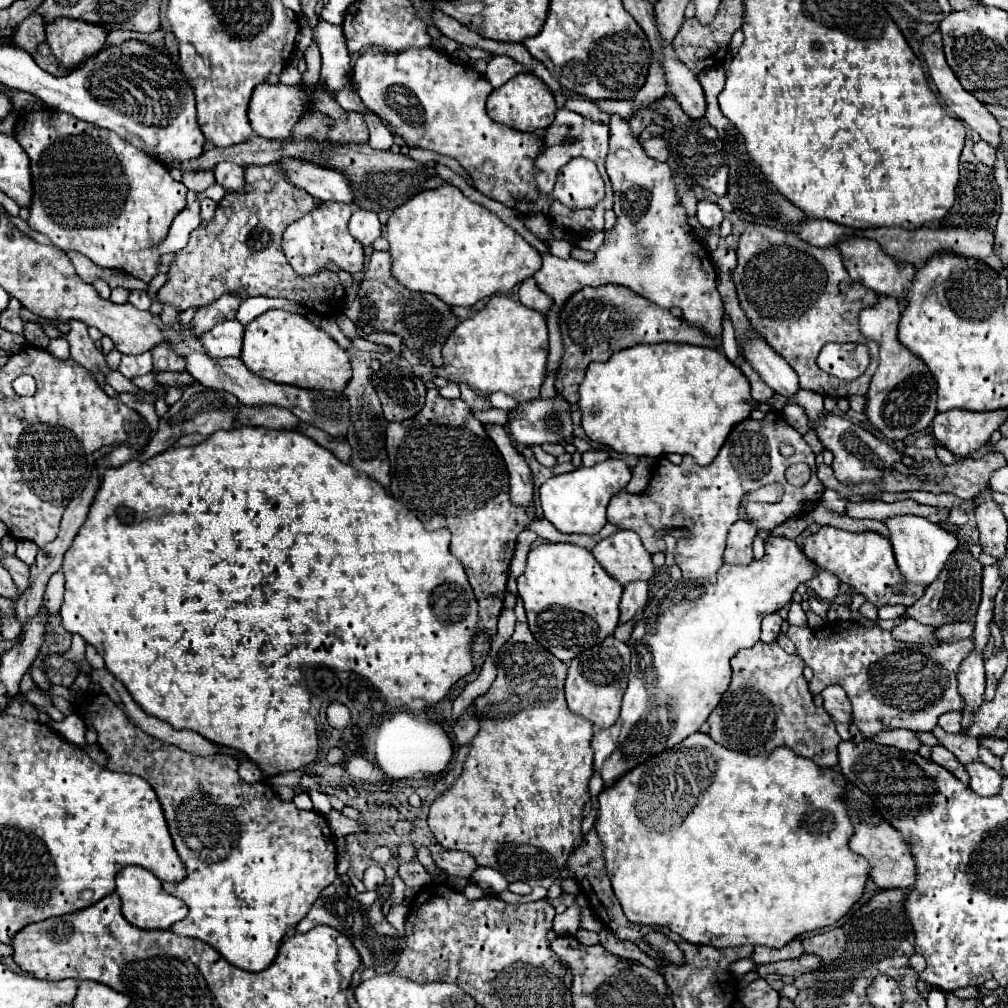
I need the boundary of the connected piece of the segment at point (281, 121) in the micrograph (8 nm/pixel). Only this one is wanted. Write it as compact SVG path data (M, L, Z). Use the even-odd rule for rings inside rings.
M263 82L255 86L249 102L251 128L263 138L287 140L307 102L303 88Z

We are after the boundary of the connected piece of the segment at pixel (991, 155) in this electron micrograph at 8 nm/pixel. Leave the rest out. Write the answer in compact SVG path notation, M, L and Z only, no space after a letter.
M979 140L975 146L973 146L973 154L975 154L975 158L979 160L979 162L983 162L985 166L989 166L989 168L995 168L995 150L991 148L991 146L987 146L987 142L983 142L983 140Z

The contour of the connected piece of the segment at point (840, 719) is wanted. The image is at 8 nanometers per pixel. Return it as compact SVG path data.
M827 686L821 692L821 696L825 700L825 710L831 714L835 724L849 726L853 716L851 716L851 704L849 704L849 698L847 698L845 690L841 686Z

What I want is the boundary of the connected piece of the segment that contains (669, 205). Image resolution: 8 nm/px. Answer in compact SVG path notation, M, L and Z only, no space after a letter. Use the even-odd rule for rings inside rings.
M611 114L611 140L607 154L607 174L613 186L613 210L617 222L611 230L605 230L605 242L595 252L595 258L585 264L575 258L543 256L543 266L535 274L537 286L551 296L553 306L547 312L549 324L549 360L547 374L557 372L563 356L563 338L559 330L559 314L571 296L585 286L623 284L637 294L649 298L661 308L679 306L683 316L691 324L703 326L707 336L721 340L723 302L719 298L715 280L717 272L711 264L709 252L695 236L687 222L687 212L677 196L671 168L665 162L649 158L641 142L631 134L627 118Z

